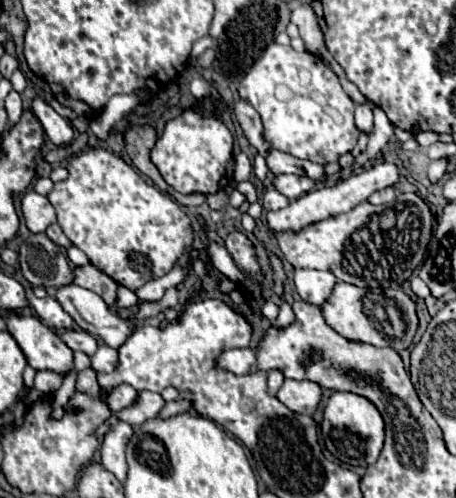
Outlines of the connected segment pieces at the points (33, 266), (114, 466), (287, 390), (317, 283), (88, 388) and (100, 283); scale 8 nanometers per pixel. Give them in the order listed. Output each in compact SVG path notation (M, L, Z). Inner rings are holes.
M34 233L26 239L26 243L20 245L20 269L34 287L42 285L46 289L58 289L72 283L72 267L68 263L68 257L54 241L46 237L46 233Z
M118 423L112 431L108 431L104 435L104 441L102 441L102 465L116 475L118 481L126 481L126 471L128 471L128 465L126 465L126 443L130 441L132 437L132 427L128 423Z
M284 379L284 385L276 395L286 407L290 407L290 411L300 415L314 415L322 399L322 387L306 379Z
M296 269L296 273L294 273L294 285L296 285L298 295L304 301L320 307L332 295L332 289L336 285L336 277L330 271Z
M84 369L78 373L76 377L76 389L82 393L92 393L98 395L98 381L96 381L96 373L92 369Z
M82 265L82 267L74 267L74 285L80 285L84 289L90 289L94 293L98 293L108 307L114 307L116 303L116 283L104 275L102 271L98 271L92 265Z

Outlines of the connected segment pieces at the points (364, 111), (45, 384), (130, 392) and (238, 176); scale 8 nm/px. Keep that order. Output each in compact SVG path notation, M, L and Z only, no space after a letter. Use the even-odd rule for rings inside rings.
M372 101L356 105L356 123L360 131L366 131L366 133L372 131L372 109L374 109Z
M38 371L36 373L36 381L34 381L34 387L38 391L42 391L44 395L52 395L58 391L58 387L62 385L64 377L54 373L54 371Z
M122 385L118 389L112 391L112 395L108 395L108 403L112 411L122 411L126 407L132 407L138 399L138 391L130 385Z
M240 153L240 155L234 157L234 167L236 167L234 169L234 179L236 181L246 181L252 173L252 163L250 163L246 153Z

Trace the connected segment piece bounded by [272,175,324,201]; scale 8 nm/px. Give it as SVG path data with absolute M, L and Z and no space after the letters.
M276 175L272 185L282 193L286 195L290 201L292 199L298 199L300 195L312 191L318 183L322 183L324 179L320 181L312 181L312 179L306 179L306 177L298 177L298 175Z

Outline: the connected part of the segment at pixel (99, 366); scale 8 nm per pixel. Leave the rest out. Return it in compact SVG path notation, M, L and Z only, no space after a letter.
M100 345L98 351L92 355L92 369L94 371L102 371L102 373L110 373L116 369L118 363L118 351L106 345Z

